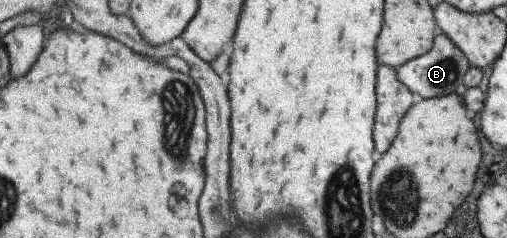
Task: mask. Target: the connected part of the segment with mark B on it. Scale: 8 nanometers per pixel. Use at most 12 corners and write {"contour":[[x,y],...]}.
{"contour":[[442,32],[396,69],[419,99],[455,92],[469,69]]}

